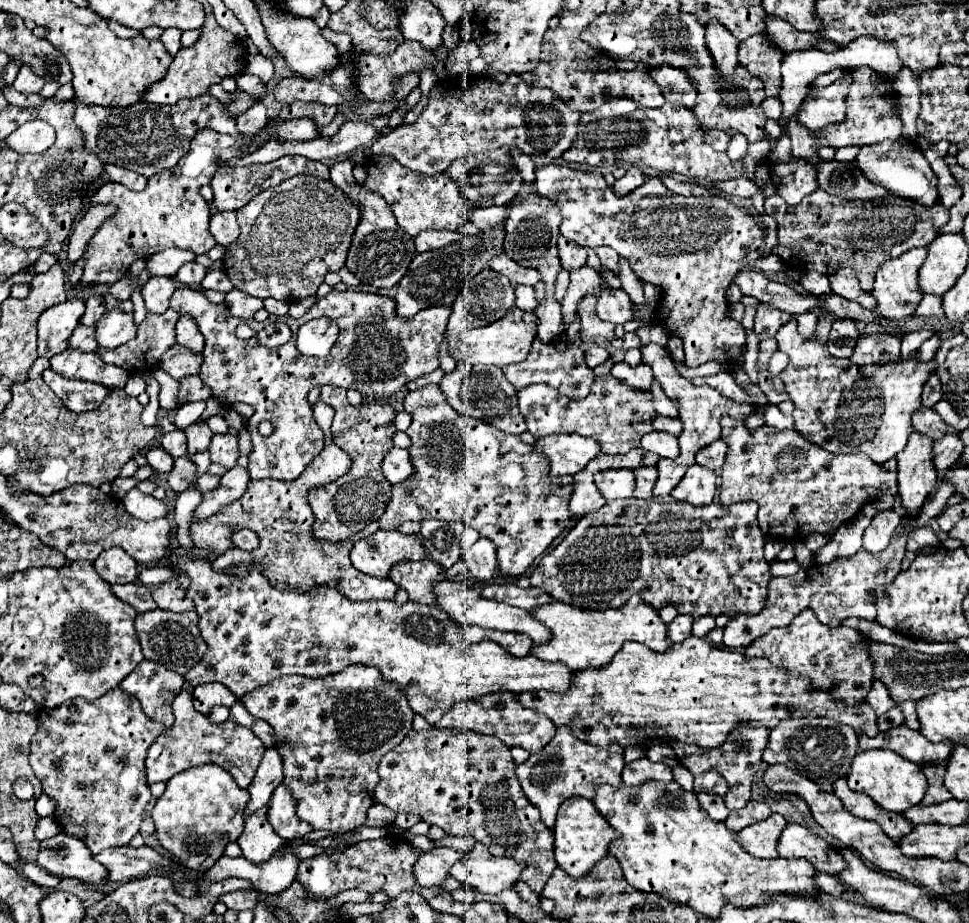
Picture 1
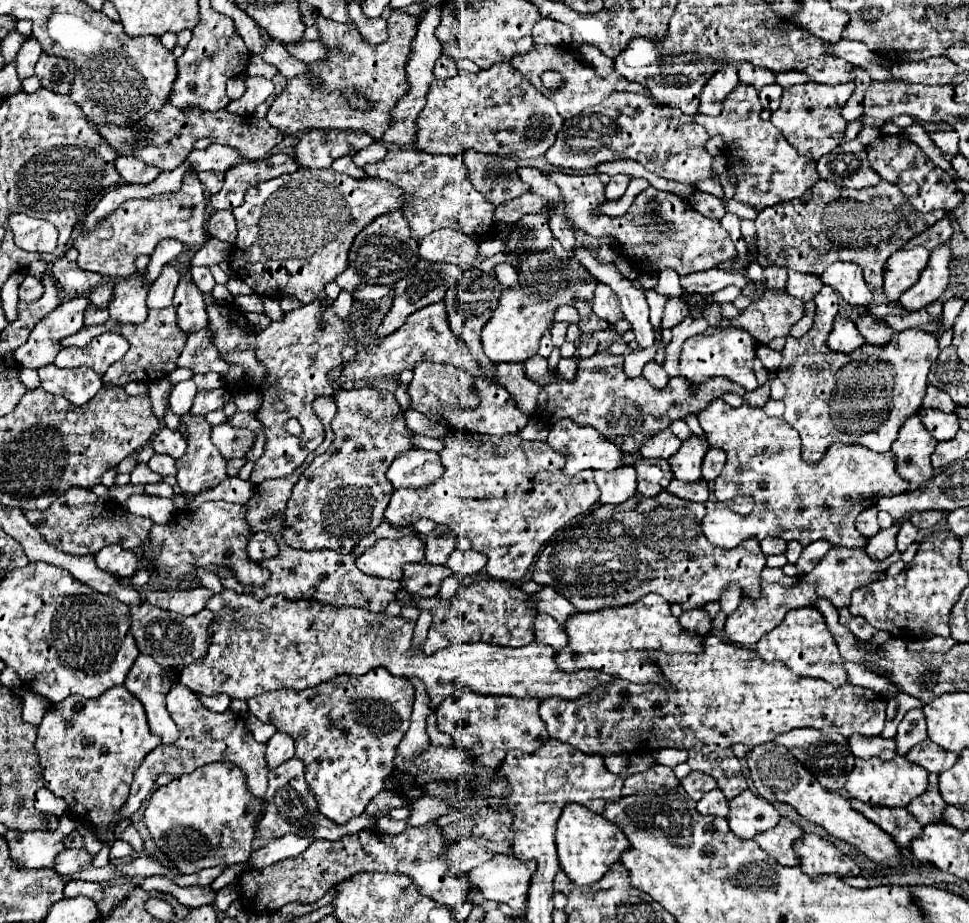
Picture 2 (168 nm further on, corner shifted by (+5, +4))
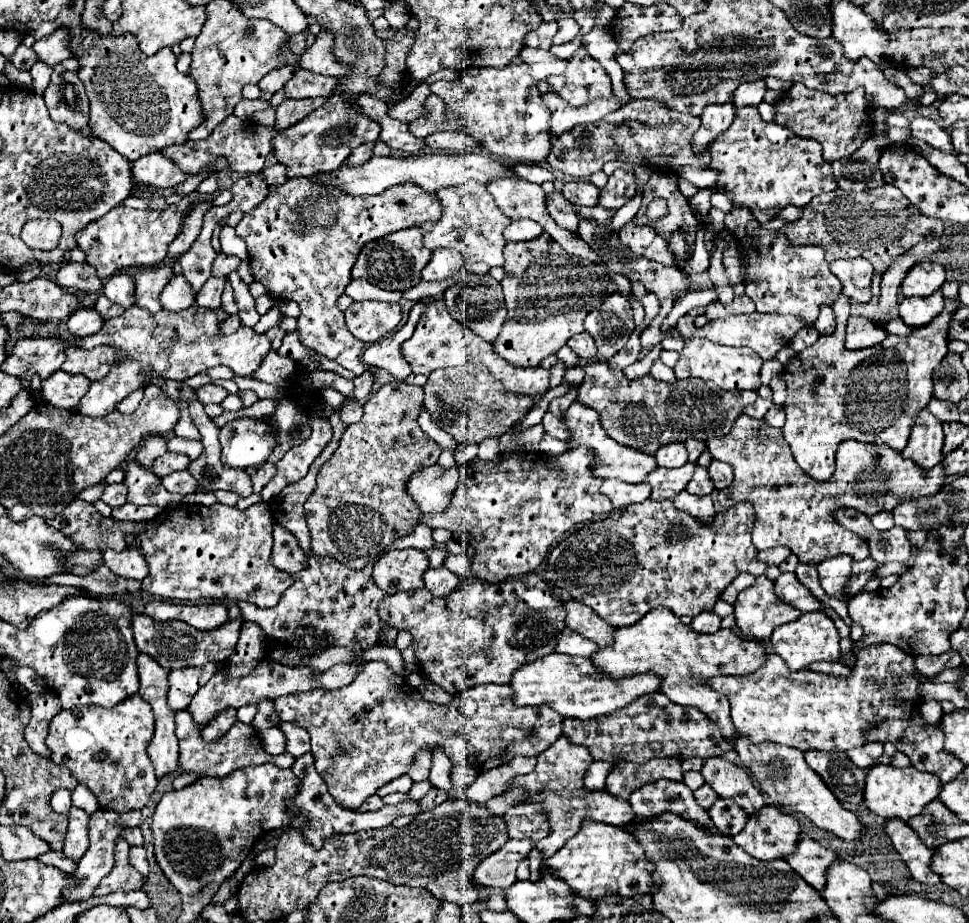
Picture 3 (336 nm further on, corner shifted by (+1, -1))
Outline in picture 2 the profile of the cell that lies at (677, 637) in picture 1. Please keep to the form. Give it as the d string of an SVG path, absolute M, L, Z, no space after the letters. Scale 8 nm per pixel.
M692 609L692 611L684 611L678 619L678 623L682 625L684 631L694 633L694 635L706 635L712 629L710 617L704 613L704 609Z

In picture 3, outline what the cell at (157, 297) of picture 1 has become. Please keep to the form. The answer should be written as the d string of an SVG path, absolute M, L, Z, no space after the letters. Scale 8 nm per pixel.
M174 276L170 284L164 288L164 292L160 294L160 302L162 302L162 308L178 312L194 306L196 294L184 276Z

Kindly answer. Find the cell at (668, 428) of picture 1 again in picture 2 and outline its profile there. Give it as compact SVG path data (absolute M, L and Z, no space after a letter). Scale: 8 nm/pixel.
M678 419L678 421L670 423L670 427L668 427L668 429L670 429L678 439L682 439L682 441L684 441L684 439L688 439L688 437L692 435L692 431L688 429L688 425L686 425L682 419Z

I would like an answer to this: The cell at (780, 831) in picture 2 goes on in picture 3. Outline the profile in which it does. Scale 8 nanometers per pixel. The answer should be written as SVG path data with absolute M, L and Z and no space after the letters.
M802 836L802 840L796 846L796 852L788 856L786 862L798 876L802 876L812 888L816 888L822 894L822 888L826 886L826 868L830 868L834 860L838 860L836 852L810 840L808 836Z

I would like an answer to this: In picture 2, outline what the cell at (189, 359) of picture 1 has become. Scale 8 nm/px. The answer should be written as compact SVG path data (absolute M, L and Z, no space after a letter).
M208 329L188 337L186 347L178 357L178 367L186 367L192 373L208 373L208 371L216 371L220 375L228 373L228 365L218 357L216 347L210 343Z

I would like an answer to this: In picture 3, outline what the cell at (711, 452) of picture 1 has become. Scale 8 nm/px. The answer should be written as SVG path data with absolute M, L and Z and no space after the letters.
M712 460L708 472L710 472L710 478L712 478L716 490L724 490L724 488L728 488L732 484L732 468L730 468L730 464Z

